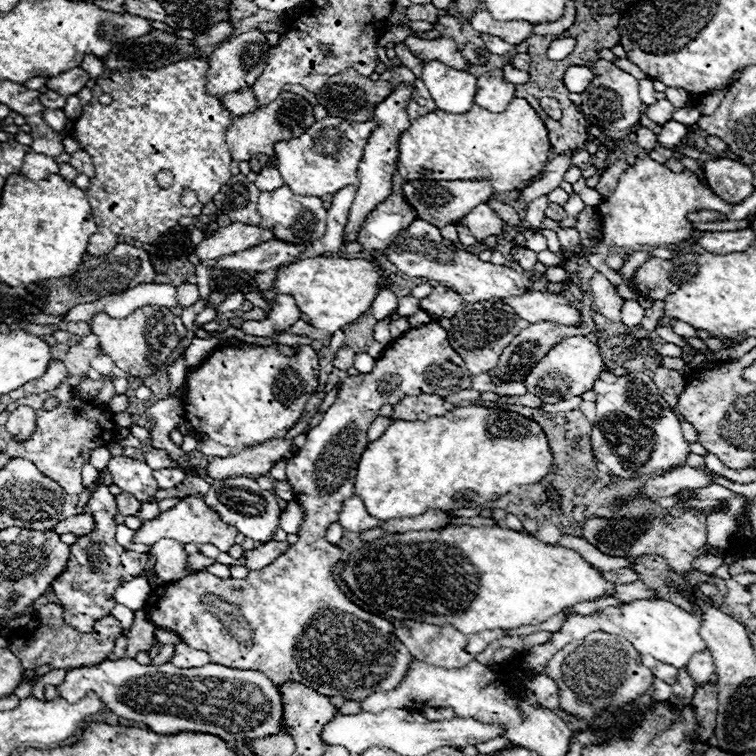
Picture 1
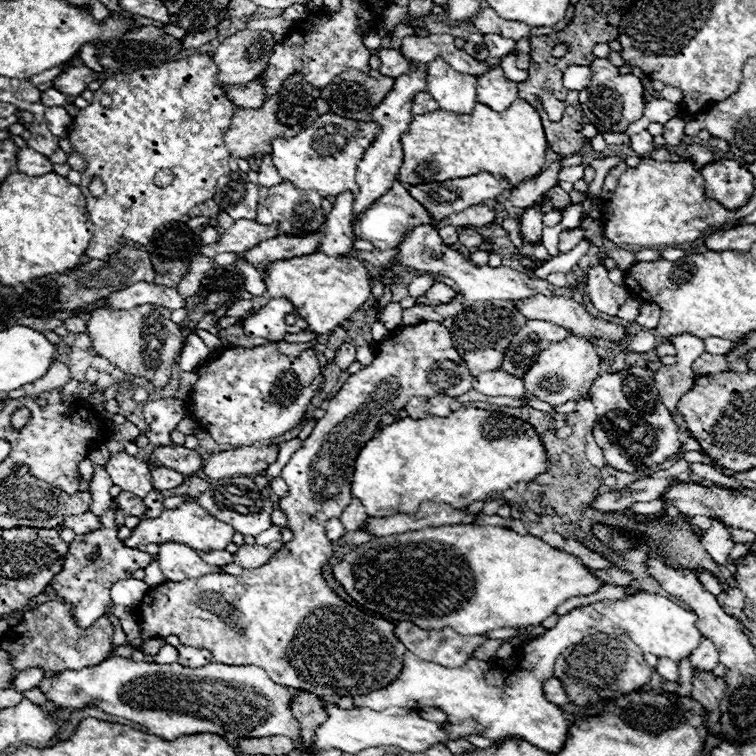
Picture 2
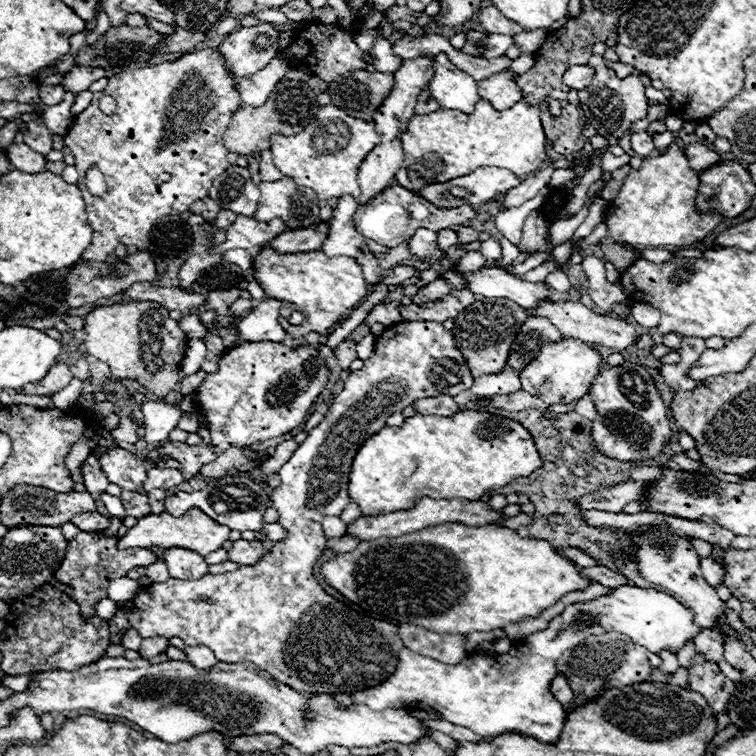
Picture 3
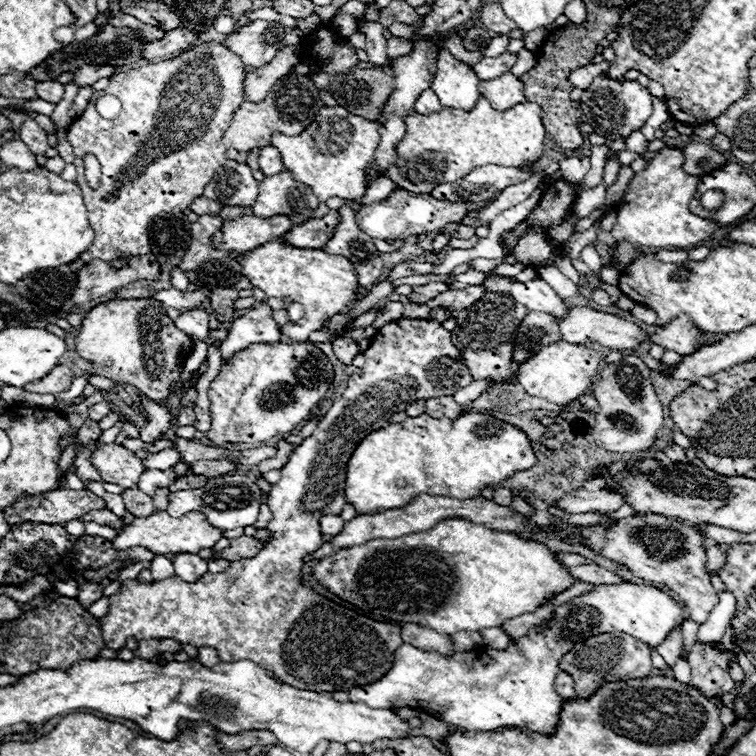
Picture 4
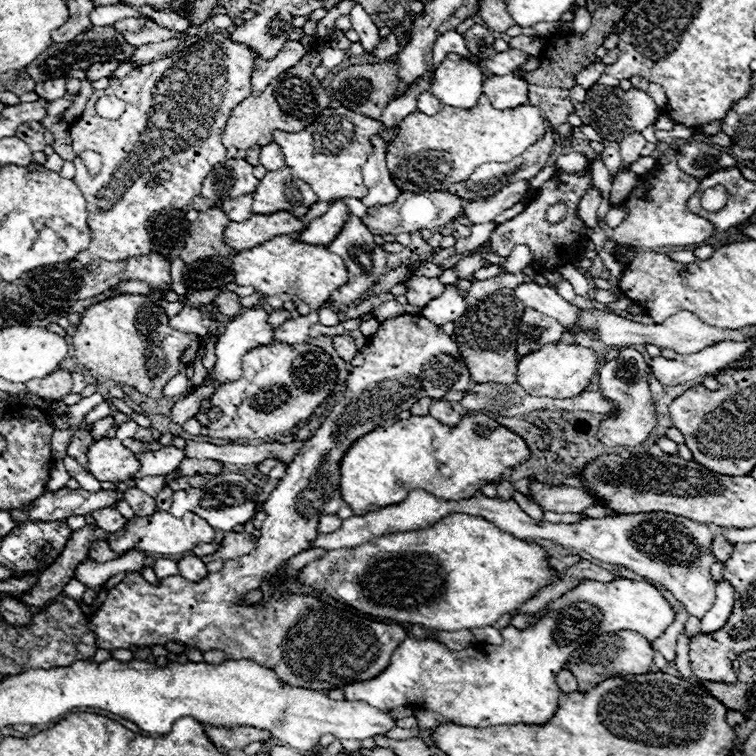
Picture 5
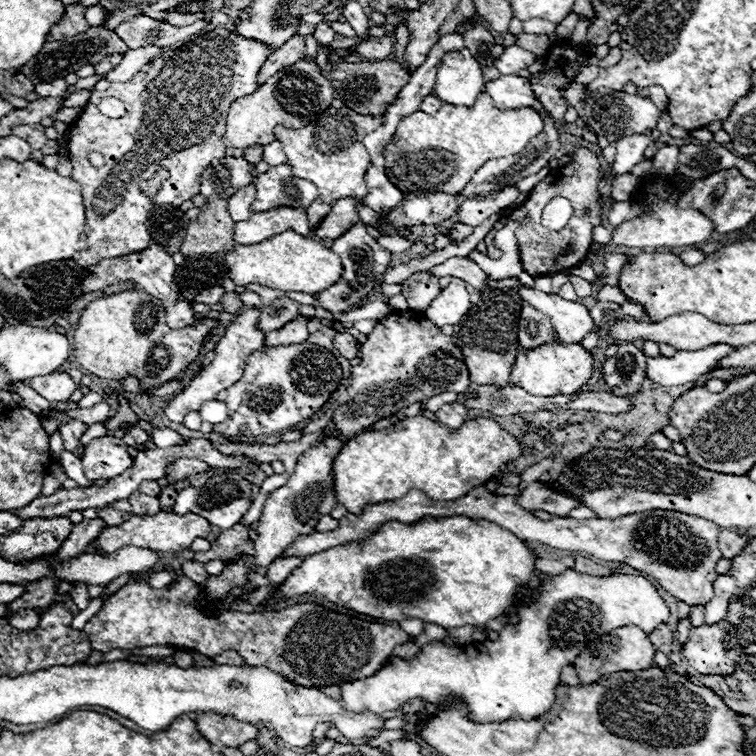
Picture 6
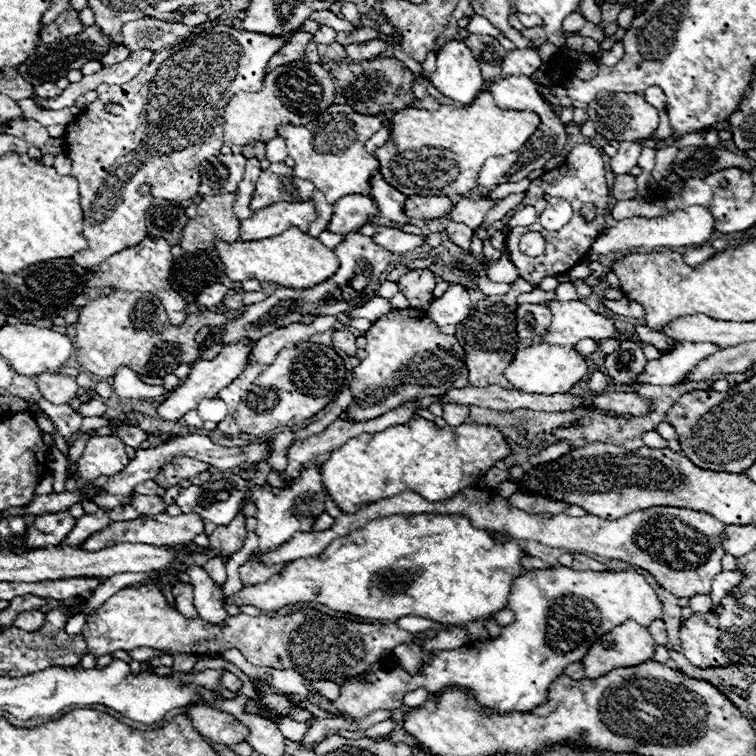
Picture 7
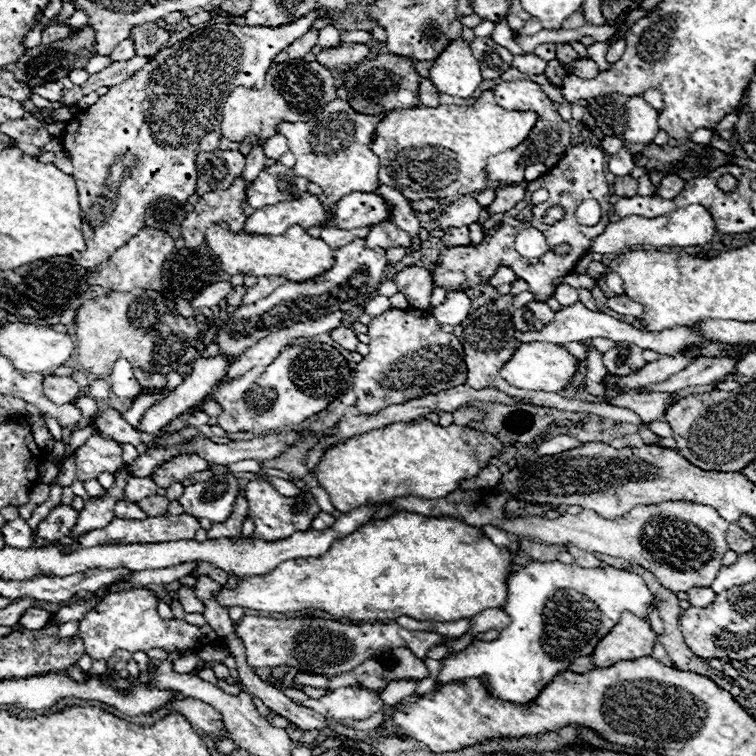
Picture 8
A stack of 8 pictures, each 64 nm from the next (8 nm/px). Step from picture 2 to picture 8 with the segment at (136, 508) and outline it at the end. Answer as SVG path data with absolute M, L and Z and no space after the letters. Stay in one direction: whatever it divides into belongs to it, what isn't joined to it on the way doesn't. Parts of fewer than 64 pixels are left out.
M158 494L148 496L148 498L144 498L144 500L138 502L138 506L148 516L162 516L162 514L166 514L168 512L168 504L170 504L170 500L166 496L158 496Z

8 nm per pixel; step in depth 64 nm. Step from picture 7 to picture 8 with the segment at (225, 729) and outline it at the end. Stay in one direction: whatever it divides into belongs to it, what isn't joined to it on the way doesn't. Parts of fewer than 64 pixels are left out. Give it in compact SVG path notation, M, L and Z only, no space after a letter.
M178 698L168 702L168 708L180 712L190 724L206 734L220 734L224 732L224 722L220 712L216 712L212 706L200 702L198 698Z

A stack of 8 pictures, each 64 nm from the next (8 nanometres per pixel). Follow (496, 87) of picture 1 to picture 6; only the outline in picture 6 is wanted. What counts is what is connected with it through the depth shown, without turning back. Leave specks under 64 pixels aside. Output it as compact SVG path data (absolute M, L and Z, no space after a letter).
M500 76L486 84L486 92L490 94L496 108L534 108L538 114L546 116L544 106L532 92L532 84L522 76Z

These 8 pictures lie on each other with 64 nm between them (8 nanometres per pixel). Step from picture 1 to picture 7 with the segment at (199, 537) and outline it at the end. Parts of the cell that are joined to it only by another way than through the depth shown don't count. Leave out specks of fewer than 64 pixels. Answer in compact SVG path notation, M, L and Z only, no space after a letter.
M158 514L152 518L136 518L126 522L110 522L104 530L92 534L86 542L82 542L82 550L100 550L106 546L114 546L120 542L132 542L132 544L156 544L156 546L172 546L172 544L188 544L194 540L196 534L204 532L202 518L196 518L196 514L180 514L180 516L168 516Z

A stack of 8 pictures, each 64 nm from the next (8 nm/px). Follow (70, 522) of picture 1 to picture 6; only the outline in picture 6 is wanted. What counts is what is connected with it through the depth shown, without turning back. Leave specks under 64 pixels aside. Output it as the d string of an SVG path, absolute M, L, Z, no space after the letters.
M102 508L102 510L98 510L98 516L104 518L106 526L116 526L116 524L122 524L132 518L132 514L122 512L122 510L114 510L114 508Z

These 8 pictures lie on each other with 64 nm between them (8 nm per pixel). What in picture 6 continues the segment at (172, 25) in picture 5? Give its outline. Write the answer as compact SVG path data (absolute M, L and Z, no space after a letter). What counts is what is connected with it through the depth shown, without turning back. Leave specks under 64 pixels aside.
M168 12L164 16L164 22L168 24L176 24L176 26L190 26L198 20L204 20L206 16L204 14L178 14L178 12Z

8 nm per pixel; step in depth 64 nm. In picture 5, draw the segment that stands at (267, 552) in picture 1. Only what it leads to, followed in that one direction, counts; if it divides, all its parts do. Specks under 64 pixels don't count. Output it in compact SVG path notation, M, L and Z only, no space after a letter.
M226 532L222 538L222 546L209 556L201 557L203 562L214 560L234 560L244 554L252 554L256 550L256 538L252 538L248 532Z

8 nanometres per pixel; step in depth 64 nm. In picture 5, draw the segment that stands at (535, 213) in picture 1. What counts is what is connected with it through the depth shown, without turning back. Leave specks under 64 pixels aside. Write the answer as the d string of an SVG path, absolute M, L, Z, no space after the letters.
M520 244L520 246L514 246L514 250L506 258L506 262L498 264L498 268L504 270L506 274L516 274L516 272L522 272L528 264L530 264L530 250Z

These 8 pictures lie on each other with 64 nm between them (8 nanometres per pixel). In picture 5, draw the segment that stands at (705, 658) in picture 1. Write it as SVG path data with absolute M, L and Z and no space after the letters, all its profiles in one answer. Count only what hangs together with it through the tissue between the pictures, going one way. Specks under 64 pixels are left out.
M728 580L716 582L716 600L702 618L702 632L712 632L712 630L718 630L720 626L724 626L724 622L732 614L732 606L734 606L732 584Z

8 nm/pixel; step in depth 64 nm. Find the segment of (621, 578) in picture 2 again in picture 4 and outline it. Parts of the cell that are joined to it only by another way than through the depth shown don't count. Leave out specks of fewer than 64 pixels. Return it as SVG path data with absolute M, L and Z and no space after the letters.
M582 564L582 566L570 566L568 574L576 582L588 582L588 584L616 584L622 582L620 576L612 574L610 570L598 566L598 564Z

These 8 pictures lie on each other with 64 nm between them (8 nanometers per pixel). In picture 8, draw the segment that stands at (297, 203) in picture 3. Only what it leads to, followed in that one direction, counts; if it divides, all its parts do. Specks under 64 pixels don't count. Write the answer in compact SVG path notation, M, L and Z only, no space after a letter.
M276 162L272 166L266 166L248 186L248 206L260 210L264 206L274 206L278 202L298 198L302 192L306 192L306 184L308 180L296 176L292 168L286 168Z

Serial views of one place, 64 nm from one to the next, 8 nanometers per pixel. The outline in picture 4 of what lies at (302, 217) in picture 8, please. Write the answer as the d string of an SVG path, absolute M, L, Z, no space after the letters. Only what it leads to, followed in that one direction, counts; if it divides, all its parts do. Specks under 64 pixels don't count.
M250 214L238 220L230 220L222 226L222 244L218 248L248 252L256 246L280 238L292 230L292 226L292 220L284 214L276 214L272 218L256 218Z

